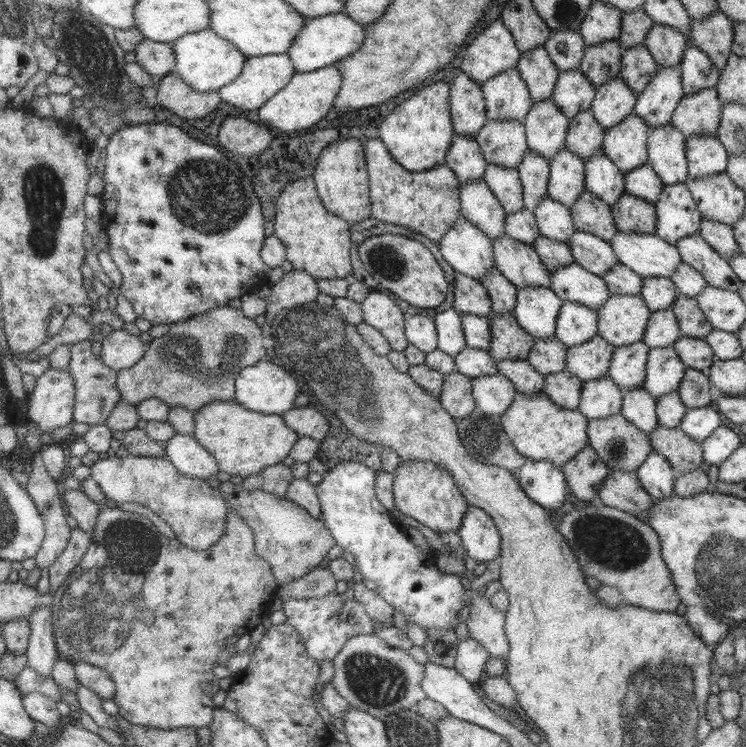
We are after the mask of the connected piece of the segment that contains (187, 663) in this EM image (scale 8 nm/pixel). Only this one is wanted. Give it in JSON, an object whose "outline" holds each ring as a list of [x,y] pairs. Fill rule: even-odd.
{"outline":[[[106,507],[98,513],[97,523],[94,527],[94,530],[91,532],[91,538],[92,542],[87,548],[86,554],[82,557],[80,564],[78,564],[78,566],[76,566],[76,568],[74,568],[74,570],[70,572],[68,578],[66,578],[66,580],[64,580],[64,582],[62,582],[62,584],[58,588],[56,588],[56,590],[53,591],[53,606],[51,608],[52,626],[54,628],[54,637],[57,641],[57,648],[59,651],[60,659],[67,660],[72,664],[73,662],[86,662],[87,664],[90,664],[92,666],[98,666],[104,669],[104,671],[106,671],[110,675],[110,678],[113,680],[115,685],[115,694],[112,700],[119,706],[119,715],[124,717],[127,721],[130,721],[132,724],[159,728],[162,730],[172,730],[180,727],[196,727],[198,729],[202,726],[209,726],[209,724],[213,721],[214,709],[216,707],[212,700],[214,696],[218,693],[218,691],[221,690],[219,686],[220,679],[218,679],[214,675],[213,668],[217,665],[227,667],[228,660],[235,654],[236,642],[238,642],[239,638],[243,635],[250,635],[252,631],[254,631],[254,629],[256,629],[256,627],[261,624],[260,620],[266,617],[266,615],[268,615],[268,612],[275,606],[277,606],[277,590],[279,589],[279,584],[275,581],[275,576],[273,575],[270,563],[260,558],[258,556],[258,553],[256,552],[253,530],[250,528],[250,526],[248,526],[248,524],[246,524],[246,522],[244,522],[244,518],[240,518],[240,516],[236,514],[236,510],[228,508],[227,525],[226,530],[224,531],[224,535],[220,537],[220,540],[218,542],[215,542],[214,545],[210,546],[209,549],[197,551],[190,547],[184,546],[176,538],[170,540],[165,535],[162,535],[162,533],[160,533],[160,531],[158,531],[158,529],[156,528],[156,525],[154,525],[150,521],[150,519],[148,519],[148,517],[144,515],[124,511],[118,508]],[[202,682],[210,683],[212,685],[212,689],[209,692],[204,692],[204,690],[202,690],[201,688]]]}

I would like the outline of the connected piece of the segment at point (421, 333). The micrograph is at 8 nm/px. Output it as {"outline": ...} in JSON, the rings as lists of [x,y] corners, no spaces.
{"outline":[[[422,313],[409,316],[405,320],[405,335],[409,344],[416,346],[423,353],[432,352],[438,348],[434,316]]]}

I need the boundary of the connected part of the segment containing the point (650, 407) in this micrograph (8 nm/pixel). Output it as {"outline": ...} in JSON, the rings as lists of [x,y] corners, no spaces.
{"outline":[[[643,386],[624,391],[623,394],[622,416],[642,430],[644,434],[650,436],[652,430],[659,425],[656,399]]]}

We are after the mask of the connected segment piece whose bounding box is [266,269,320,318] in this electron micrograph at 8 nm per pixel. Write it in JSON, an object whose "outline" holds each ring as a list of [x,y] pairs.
{"outline":[[[293,269],[288,272],[280,282],[271,286],[272,292],[267,299],[268,317],[274,318],[280,310],[298,306],[306,302],[316,301],[316,296],[320,294],[317,280],[304,270]]]}

